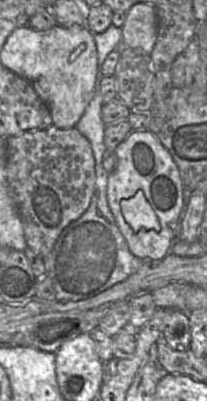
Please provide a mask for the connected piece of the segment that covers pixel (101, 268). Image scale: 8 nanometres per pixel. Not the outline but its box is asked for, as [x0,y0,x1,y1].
[42,25,144,301]

